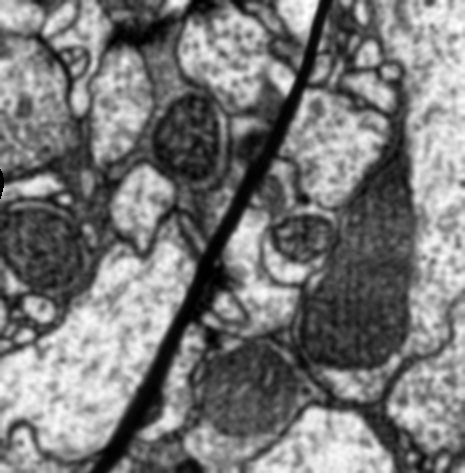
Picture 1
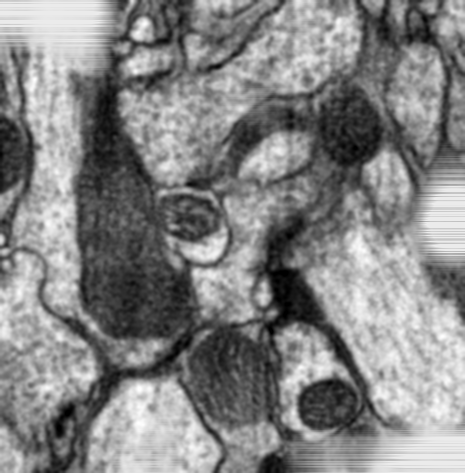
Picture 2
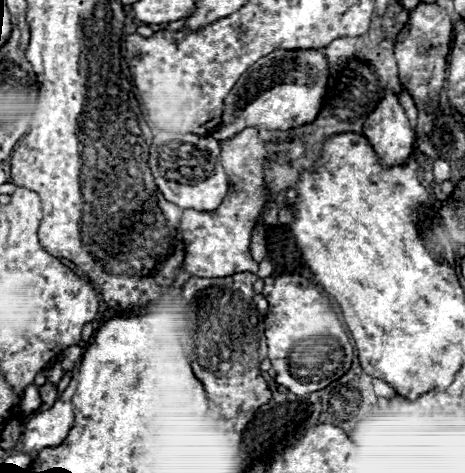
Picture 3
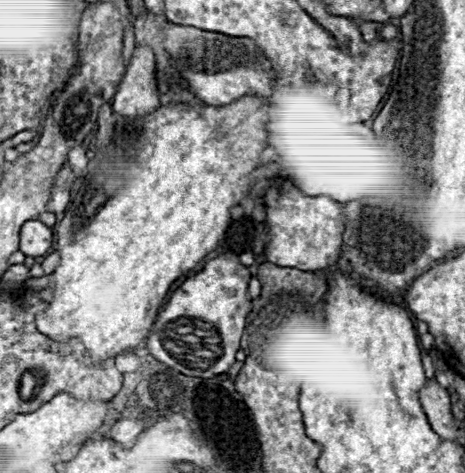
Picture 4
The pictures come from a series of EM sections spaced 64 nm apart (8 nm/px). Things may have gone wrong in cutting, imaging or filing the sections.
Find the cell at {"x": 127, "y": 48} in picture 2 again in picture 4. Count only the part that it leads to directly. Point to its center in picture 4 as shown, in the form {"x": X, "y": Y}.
{"x": 398, "y": 0}

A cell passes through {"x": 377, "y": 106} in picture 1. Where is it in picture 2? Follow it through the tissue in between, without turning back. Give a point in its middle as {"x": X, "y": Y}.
{"x": 143, "y": 62}

